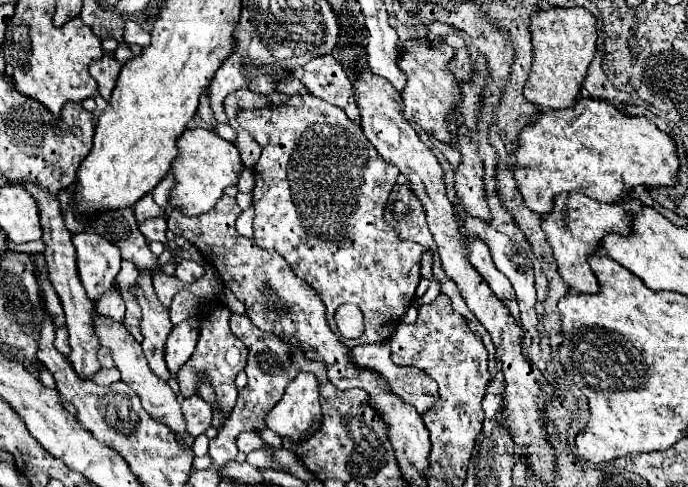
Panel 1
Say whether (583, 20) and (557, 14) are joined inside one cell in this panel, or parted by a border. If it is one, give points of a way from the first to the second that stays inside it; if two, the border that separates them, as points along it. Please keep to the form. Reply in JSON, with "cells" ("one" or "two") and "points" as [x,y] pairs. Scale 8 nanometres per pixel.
{"cells":"one","points":[[572,13]]}

